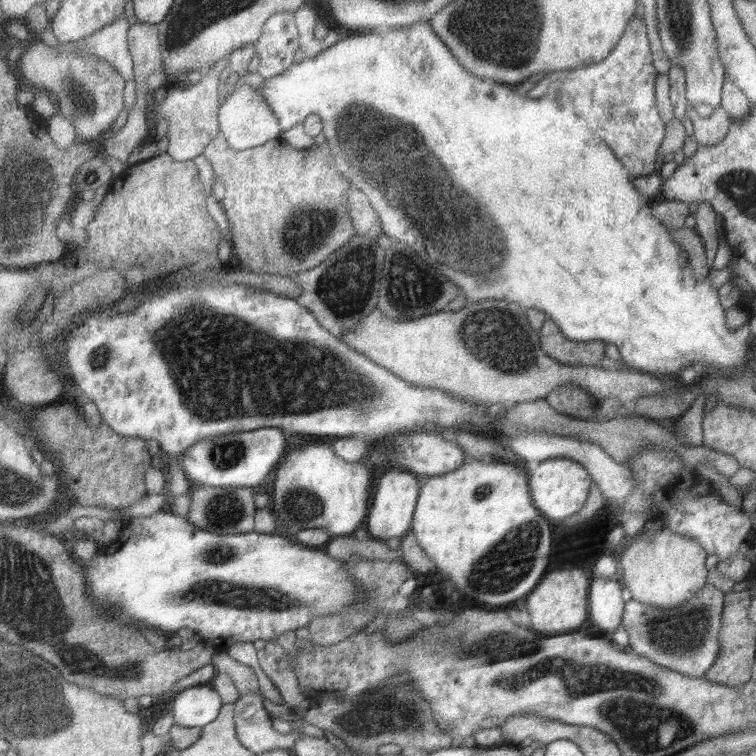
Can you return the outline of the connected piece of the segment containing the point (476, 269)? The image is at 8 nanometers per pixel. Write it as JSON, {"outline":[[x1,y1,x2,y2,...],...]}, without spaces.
{"outline":[[422,19,422,21,418,21,416,25,412,25,412,27,402,28,398,31,391,31,387,34,385,33,374,33,364,32,363,35,354,35,348,34,348,36,341,36,338,41,331,45,331,47,322,50,313,58,304,58,300,63,294,63,284,74,280,74,280,76,274,76,274,78,270,78,270,80,266,80,266,84,260,89,261,92,265,95,265,98,269,100,270,105,274,107,274,111,281,118,283,125,283,132,292,130,292,128,296,128,298,124,302,124,306,122,306,119,309,118,310,115,320,114,322,116,322,120,326,122,326,126,324,126,325,141,321,145,317,145,314,147,314,152,316,154,320,154,320,156,324,156,326,158,326,144,330,144,330,150,332,150,332,156,334,156,334,168,336,168,336,172,338,174,342,174,346,180,350,180,350,184,354,184,354,188,352,189,360,189,364,190,364,192,370,198,371,204,377,210,377,214,382,218,382,222,384,222,385,234,390,237,392,240,400,240,402,242,408,243,412,248,418,250,420,252,420,256,430,256,430,260,434,260,434,264,438,264,438,268,442,268,442,272,446,272,446,276,450,276,452,280,456,280,462,288,464,288,464,292,468,294,468,298,504,298,504,300,508,300,510,302,516,302,520,304,522,307,530,310,532,308,536,308,538,310,542,310,550,320,554,320,555,324,558,324,561,328,561,332,565,334,565,338,574,341,604,341,605,343,615,344,622,355,622,359,624,362,630,366,630,370,640,371,640,372,648,372,651,375,662,376,662,378,670,378,672,376,678,377,680,373,688,367,688,365,694,365,695,368,699,370,700,375,711,373,719,370,725,370,726,372,731,372,731,375,737,375,737,369,742,369,743,367,754,367,754,363,750,364,746,355,748,354,748,338,750,338,750,328,748,325,744,325,741,328,735,330,729,330,727,328,727,323,725,320,725,309,720,305,719,297,718,297,718,288,714,287,714,284,710,282,710,273,712,271,718,271,720,269,726,268,730,264,730,259,732,259,732,248,730,244,728,244,727,239,722,238,720,240,719,245,720,250,718,254,716,254,714,258,714,262,712,262,712,266,709,267,708,276,706,278,702,278,702,280,696,280,696,276,694,276,694,270,692,270,692,266,690,266,690,262,688,262,688,256,686,256,686,252,674,242,674,238,670,236,670,230,652,214,652,204,656,201,656,199,649,199,642,196,638,190,636,190,633,180,634,177,624,168,624,164,619,158,616,158,614,154,612,154,612,150,604,144,604,140,602,138,598,138,592,130,588,130,588,124,584,122,584,120,580,120,578,116,576,116,576,112,574,112,574,108,572,106,560,106,556,100,548,100,548,98,542,98,542,100,536,100,536,98,528,98,528,96,522,96,522,94,518,94,514,88,510,88,510,86,504,86,504,84,500,84,500,82,494,82,494,80,484,80,484,78,480,78,478,75,475,75,473,72,470,72,469,69,466,68,465,64,462,64,462,61,458,59,458,56,454,54,454,51,450,48,449,44,446,44,446,41,442,39,440,35,434,30,434,25,432,24,431,19]]}

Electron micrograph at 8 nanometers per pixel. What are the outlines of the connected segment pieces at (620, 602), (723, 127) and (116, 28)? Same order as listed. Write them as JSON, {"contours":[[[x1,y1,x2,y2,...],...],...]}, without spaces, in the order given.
{"contours":[[[600,578,592,582,588,593,590,620,606,634,616,632,618,624,622,623,625,608,623,592,616,579]],[[722,106,713,109,713,112,708,114,708,116,700,115,693,107,692,116,690,116,690,110,688,110,688,116,692,118,693,138,699,144,706,145,722,142,730,128,732,120]],[[128,16,118,19,118,22,102,29,99,33,68,43,70,52,82,54,98,54,110,61,118,72,124,74,127,80,134,80,136,76,135,58,131,52,129,34,132,30]]]}

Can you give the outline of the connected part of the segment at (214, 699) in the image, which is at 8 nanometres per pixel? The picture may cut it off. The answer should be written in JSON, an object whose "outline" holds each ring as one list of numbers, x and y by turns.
{"outline":[[202,684,179,693,173,706,176,708,178,724,188,728,204,728,217,720,225,703,216,687]]}

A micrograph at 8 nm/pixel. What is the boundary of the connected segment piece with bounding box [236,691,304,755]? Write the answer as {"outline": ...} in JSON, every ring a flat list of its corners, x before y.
{"outline":[[256,691,244,695,237,703,237,727,242,743,246,745,252,752,257,755,266,754,268,752,284,749,296,748,296,743,300,737,304,737,302,732,290,732,282,734,279,732,273,714,266,706,266,699,262,693]]}

